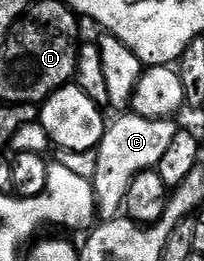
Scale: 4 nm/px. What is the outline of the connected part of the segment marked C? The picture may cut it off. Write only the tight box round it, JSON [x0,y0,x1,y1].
[93,114,177,220]

